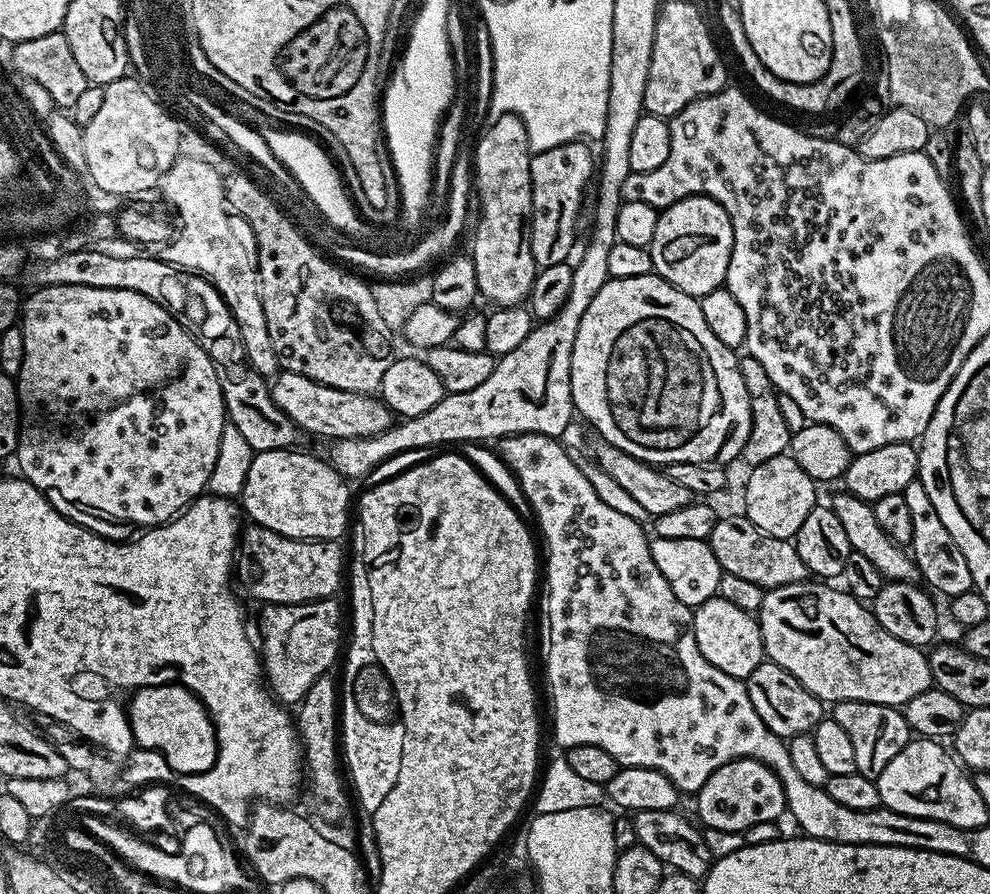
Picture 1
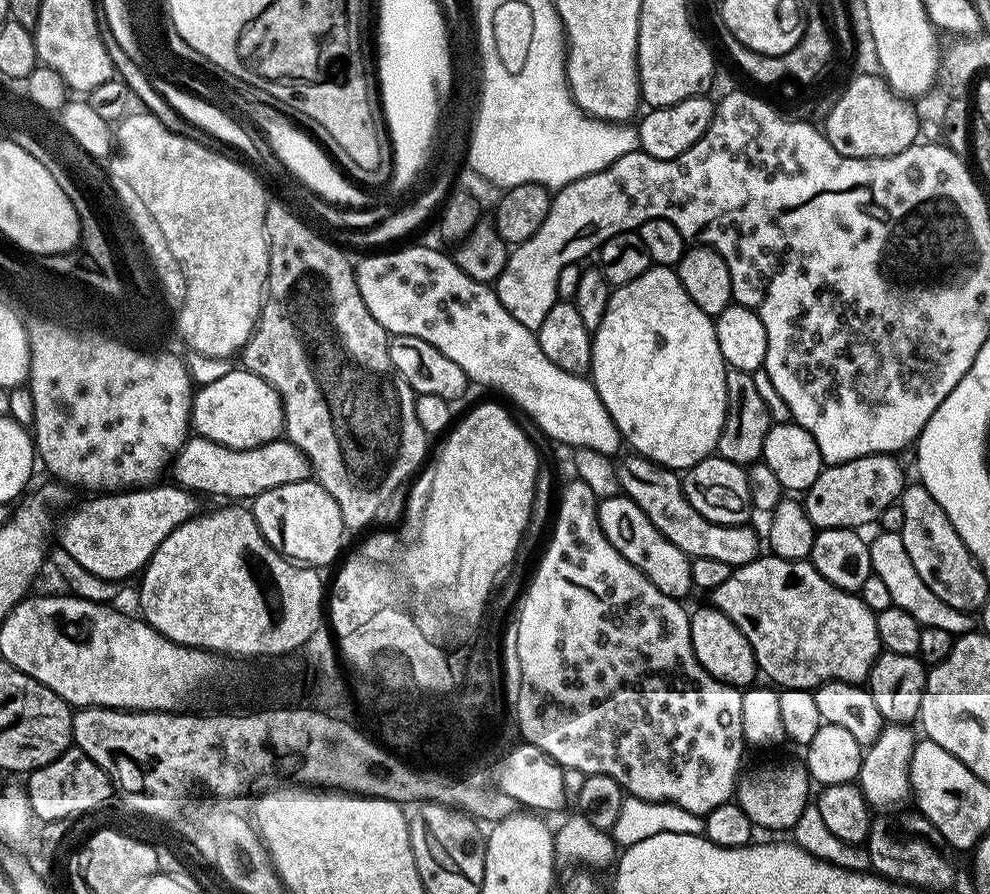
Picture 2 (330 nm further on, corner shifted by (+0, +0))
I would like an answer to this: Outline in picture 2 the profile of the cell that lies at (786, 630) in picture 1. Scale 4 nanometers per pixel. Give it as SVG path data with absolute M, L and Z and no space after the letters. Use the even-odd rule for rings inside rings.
M761 554L740 568L733 568L730 578L710 593L711 603L750 642L757 669L773 680L781 689L815 690L821 684L840 680L843 684L859 685L867 681L882 649L878 638L876 613L860 601L859 595L834 586L808 560L784 560L781 556Z

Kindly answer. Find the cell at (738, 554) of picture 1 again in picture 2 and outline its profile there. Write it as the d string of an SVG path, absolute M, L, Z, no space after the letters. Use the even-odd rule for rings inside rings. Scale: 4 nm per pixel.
M628 454L624 461L619 461L616 473L623 495L636 503L657 530L690 558L719 558L733 568L740 568L761 555L762 536L752 529L751 523L715 524L698 514L684 497L681 477L675 471L662 468L639 454Z

